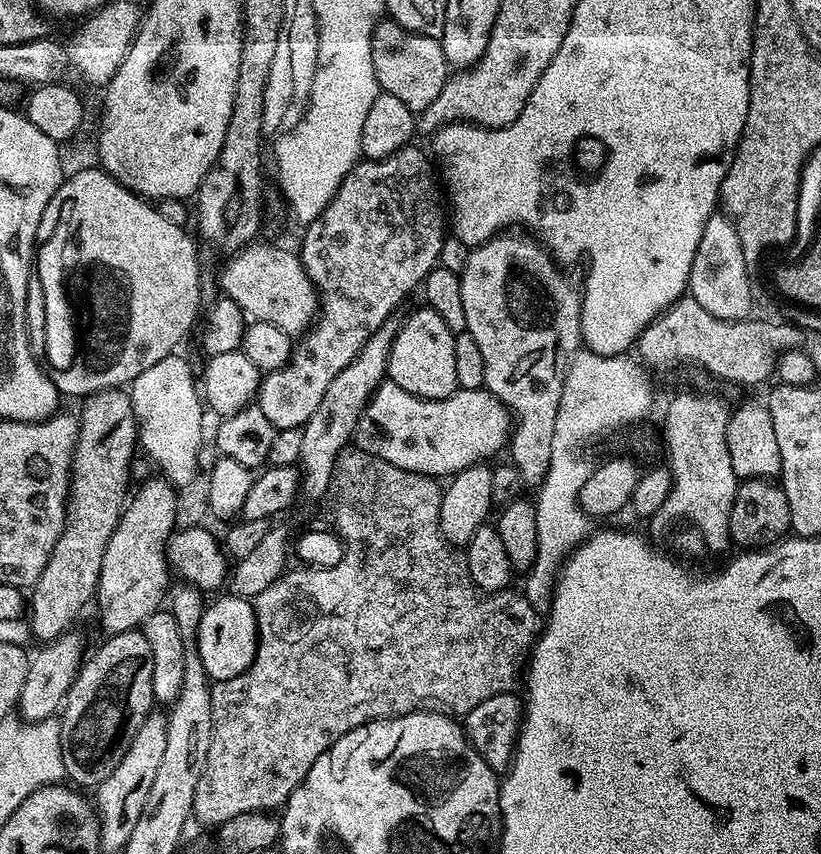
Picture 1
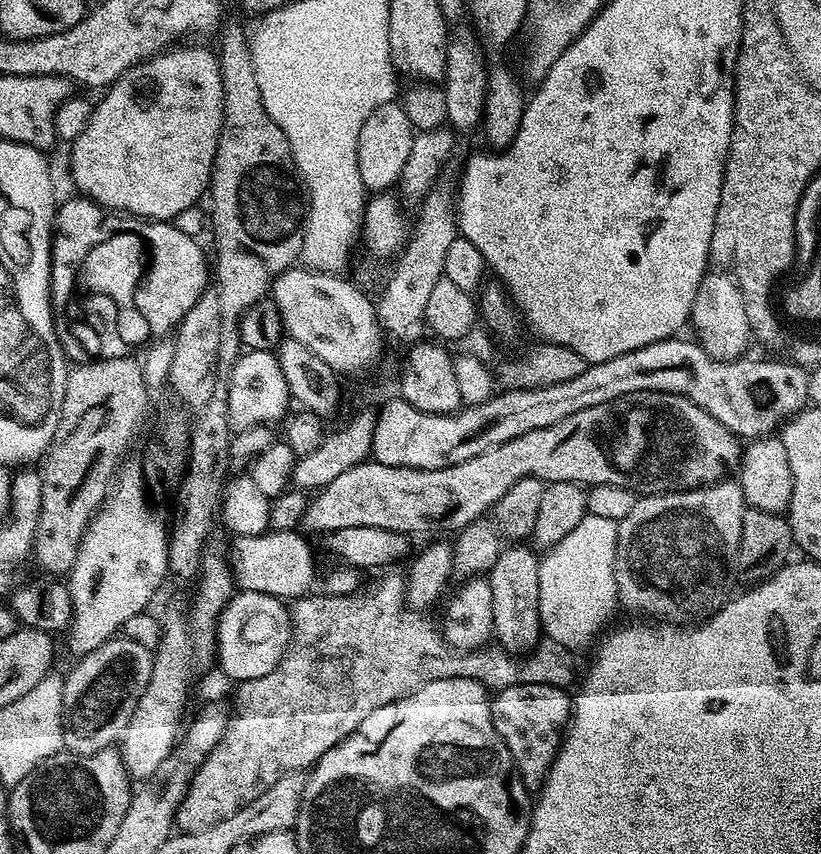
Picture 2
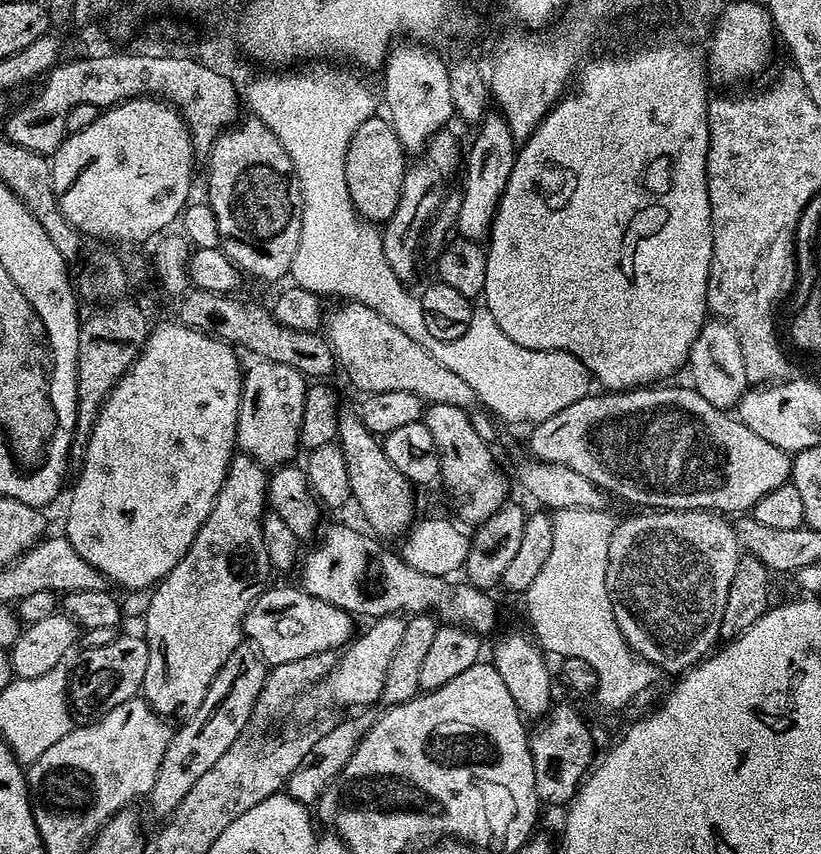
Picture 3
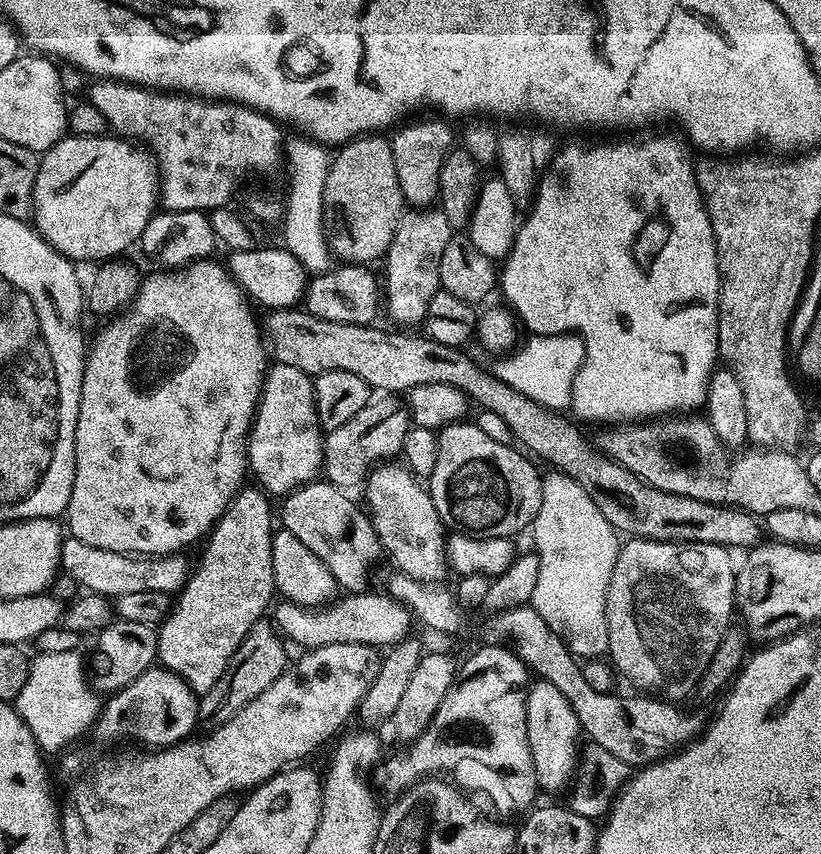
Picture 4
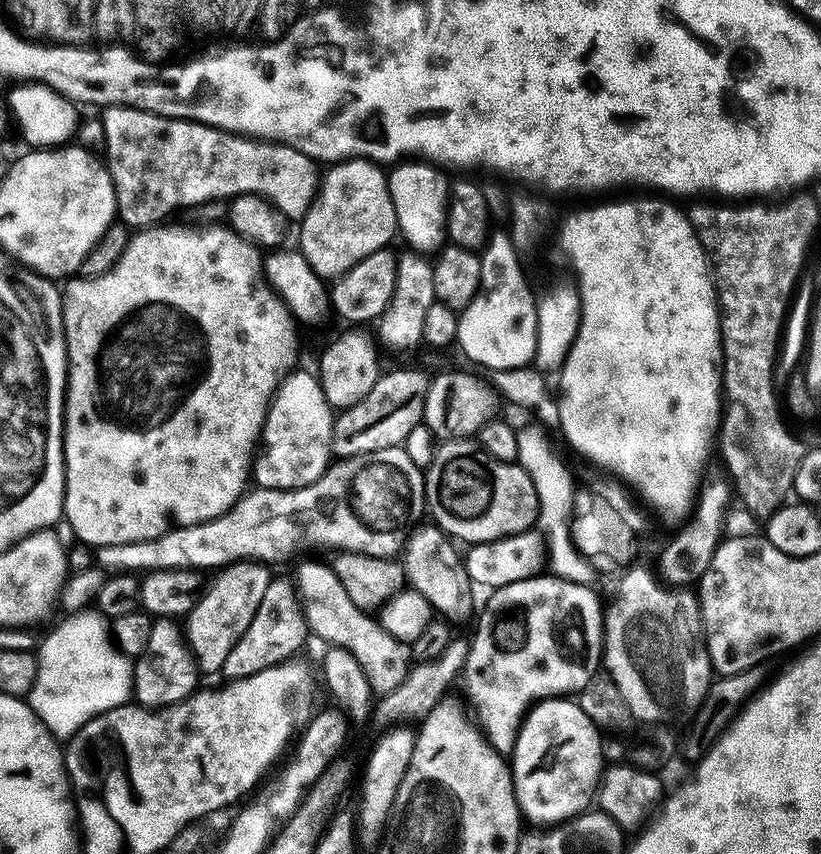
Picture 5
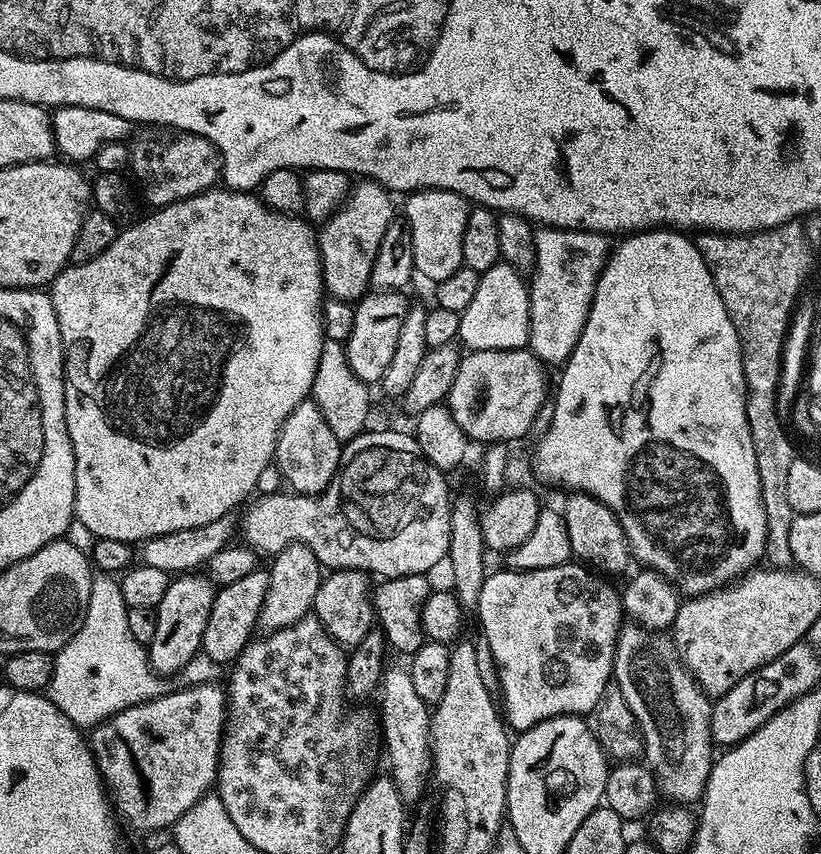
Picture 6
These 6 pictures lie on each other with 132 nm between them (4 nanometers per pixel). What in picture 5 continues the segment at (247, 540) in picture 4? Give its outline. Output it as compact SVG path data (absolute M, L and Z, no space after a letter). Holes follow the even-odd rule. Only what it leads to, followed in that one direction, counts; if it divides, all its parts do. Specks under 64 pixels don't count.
M242 560L219 569L216 581L203 589L200 601L192 608L186 623L186 639L192 649L197 669L201 673L217 672L223 669L230 650L246 634L246 626L258 611L262 597L266 595L266 586L274 579L273 573L268 573L269 565L255 560Z

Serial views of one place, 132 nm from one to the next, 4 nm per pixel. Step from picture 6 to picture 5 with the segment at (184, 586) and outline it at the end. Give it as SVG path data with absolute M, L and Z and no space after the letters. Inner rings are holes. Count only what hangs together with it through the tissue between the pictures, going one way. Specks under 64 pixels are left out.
M153 619L148 648L134 664L134 700L147 708L176 704L198 688L198 669L192 649L188 647L185 629L181 625L179 628L172 620L159 619Z

